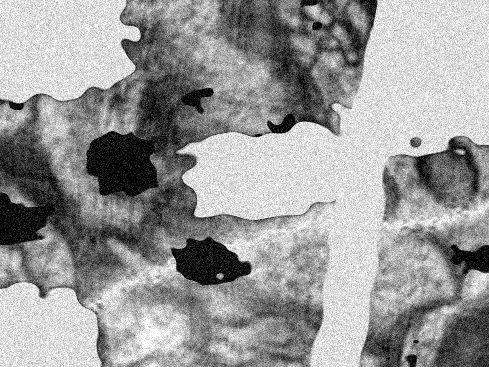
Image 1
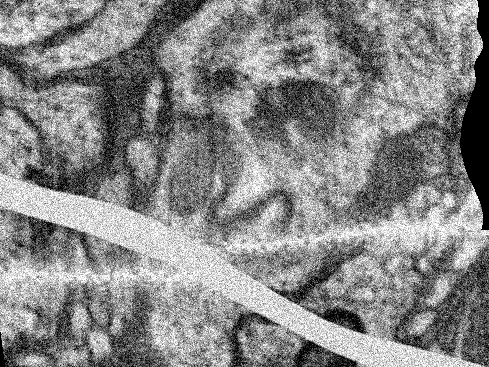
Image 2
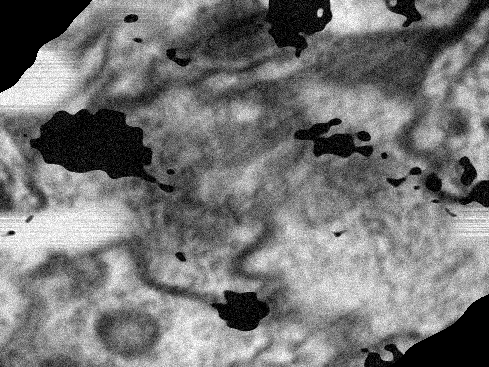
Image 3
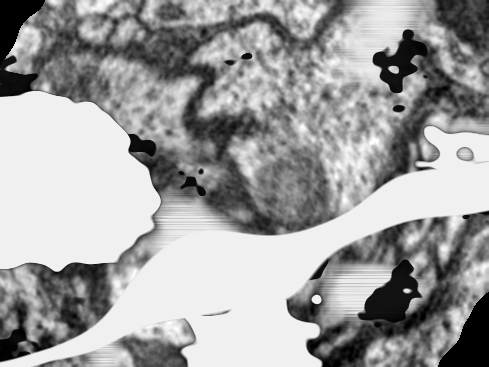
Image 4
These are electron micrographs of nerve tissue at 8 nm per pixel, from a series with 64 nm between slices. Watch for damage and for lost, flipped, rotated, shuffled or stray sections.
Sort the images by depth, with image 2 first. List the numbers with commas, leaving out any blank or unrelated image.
2, 1, 4, 3

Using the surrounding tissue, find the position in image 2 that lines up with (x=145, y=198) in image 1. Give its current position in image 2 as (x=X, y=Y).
(x=212, y=103)

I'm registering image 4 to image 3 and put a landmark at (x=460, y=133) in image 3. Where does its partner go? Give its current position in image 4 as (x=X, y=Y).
(x=65, y=311)

